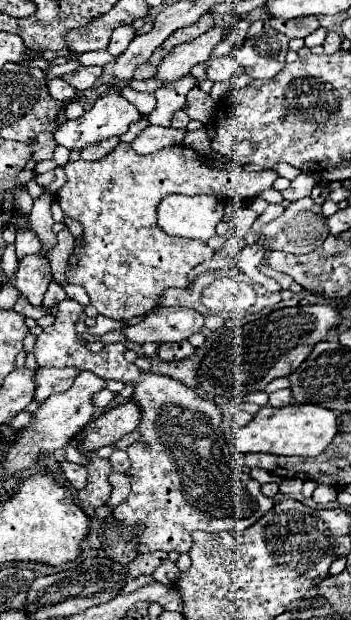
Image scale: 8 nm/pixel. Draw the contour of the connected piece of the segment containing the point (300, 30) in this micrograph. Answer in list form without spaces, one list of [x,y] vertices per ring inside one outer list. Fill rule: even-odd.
[[[270,17],[268,23],[270,23],[270,27],[274,27],[276,31],[284,33],[290,39],[306,37],[308,33],[312,33],[320,25],[316,17],[298,17],[298,19],[292,19],[292,21],[280,21],[276,17]]]

